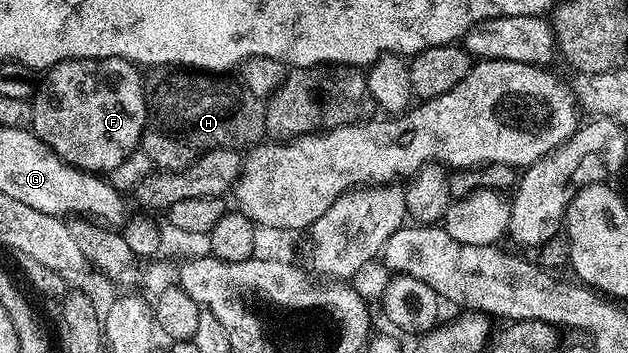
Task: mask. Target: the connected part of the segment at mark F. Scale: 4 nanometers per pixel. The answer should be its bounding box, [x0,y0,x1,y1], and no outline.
[30,58,149,175]

